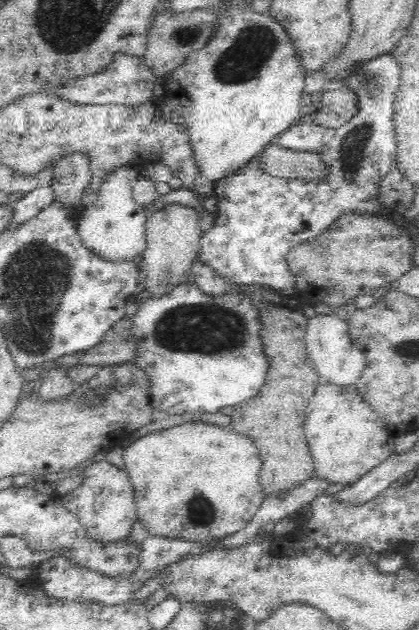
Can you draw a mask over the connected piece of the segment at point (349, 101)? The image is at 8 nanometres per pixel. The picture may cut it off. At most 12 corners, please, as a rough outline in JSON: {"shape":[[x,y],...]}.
{"shape":[[353,88],[322,93],[310,122],[338,130],[357,113]]}

